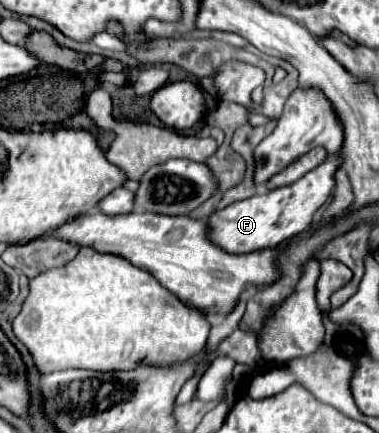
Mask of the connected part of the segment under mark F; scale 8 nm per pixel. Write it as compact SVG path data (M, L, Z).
M327 155L325 163L303 175L299 181L273 189L273 191L263 191L251 199L239 201L231 207L225 207L223 211L217 211L209 217L211 231L217 231L211 235L215 243L219 243L223 249L231 253L243 253L243 251L257 251L263 247L275 247L283 239L289 239L303 229L307 229L313 221L313 215L319 211L321 205L325 205L335 191L335 173L341 167L339 165L341 157L339 155Z

